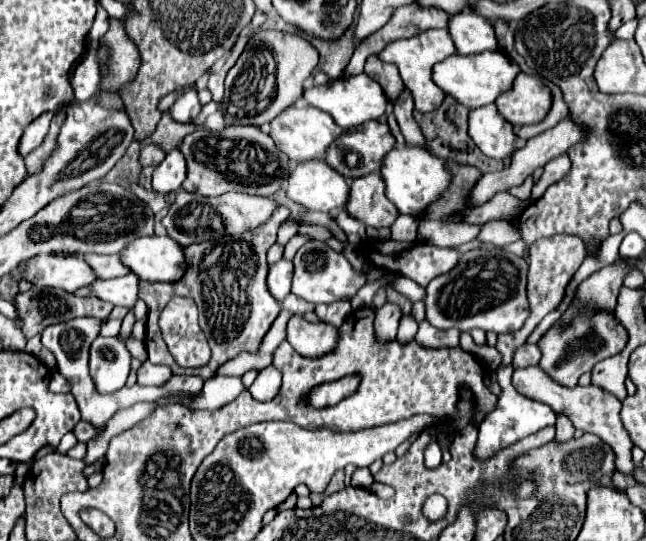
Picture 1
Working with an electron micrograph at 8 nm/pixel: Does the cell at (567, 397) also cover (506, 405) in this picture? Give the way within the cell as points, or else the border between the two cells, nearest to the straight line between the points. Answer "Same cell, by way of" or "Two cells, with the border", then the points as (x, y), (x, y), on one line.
Two cells, with the border (514, 369), (512, 383), (517, 392), (527, 396), (527, 398), (548, 404), (556, 413)

